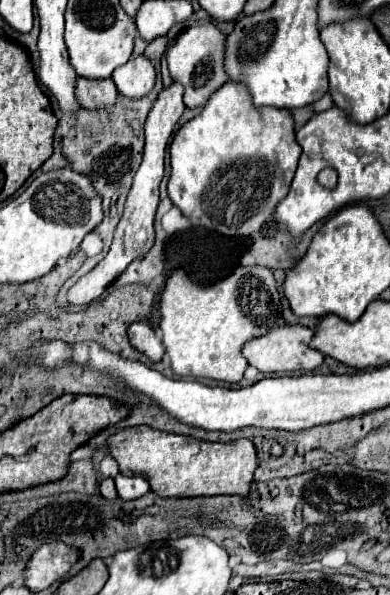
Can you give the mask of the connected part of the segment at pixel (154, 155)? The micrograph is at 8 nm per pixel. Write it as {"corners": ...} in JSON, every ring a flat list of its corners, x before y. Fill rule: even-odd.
{"corners":[[171,83,167,89,163,89,157,97,157,101,153,103,149,117,145,121,145,153,143,153,143,163,133,179,133,187,129,191,127,203,125,203,125,213,115,229,115,237,113,237,113,245,109,249,109,253,105,255,105,259,93,269,89,271,85,277,81,277,69,291,69,305,89,305,93,299,97,299,107,285,111,285,119,273,123,273,127,269,127,265,145,255,155,241,155,229,153,229,153,219,155,219,155,211,157,211,157,203,159,203,159,183,163,179,163,163,165,163,165,147,171,139,171,133,175,129,175,123,179,121,181,113,183,113,185,105,183,105,183,87,181,83]]}

